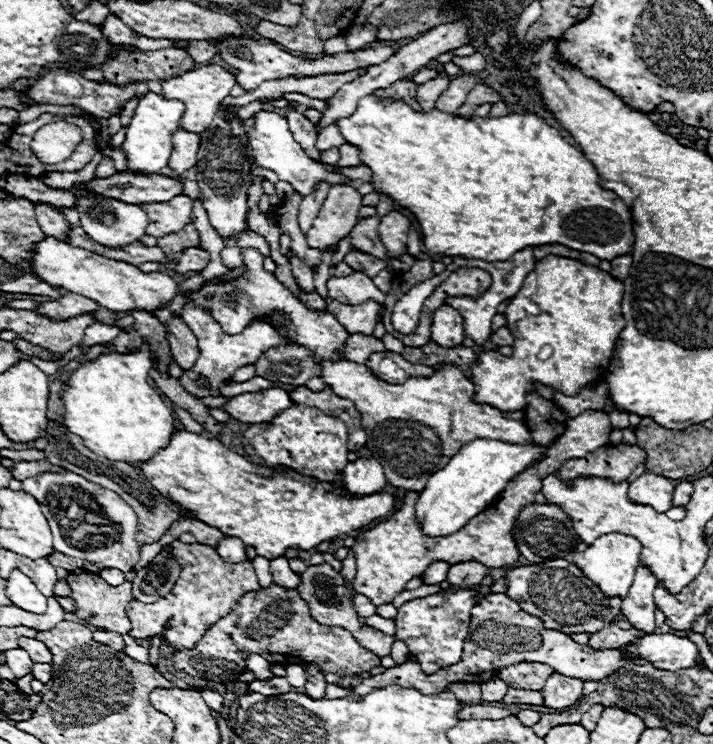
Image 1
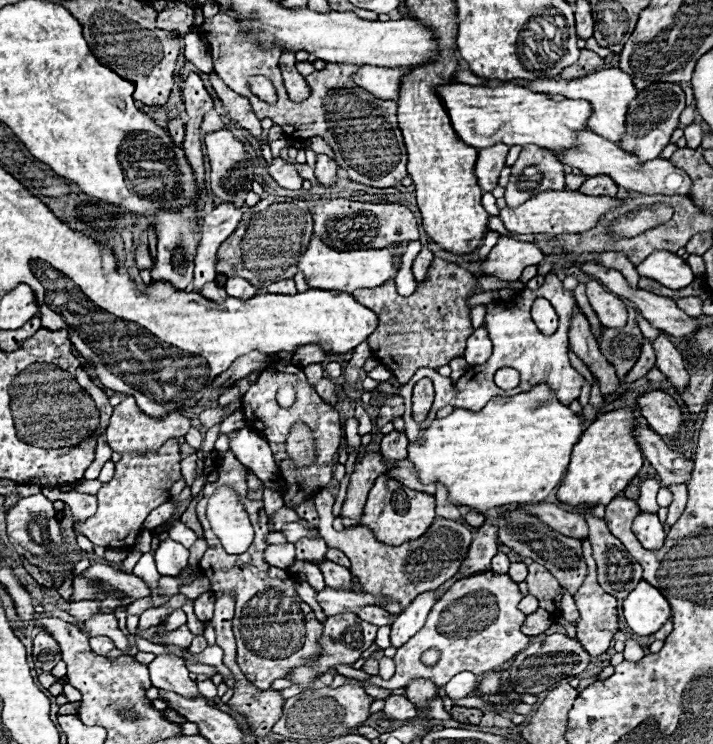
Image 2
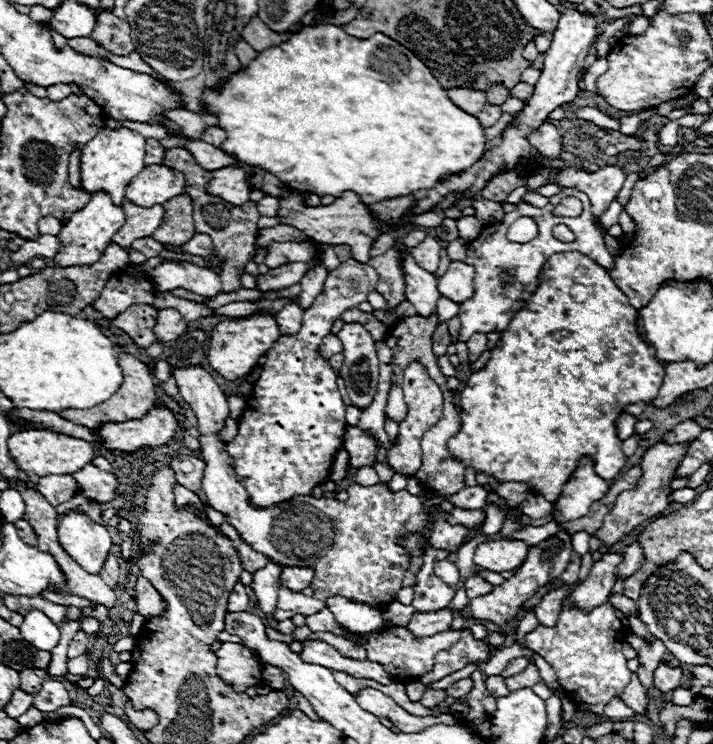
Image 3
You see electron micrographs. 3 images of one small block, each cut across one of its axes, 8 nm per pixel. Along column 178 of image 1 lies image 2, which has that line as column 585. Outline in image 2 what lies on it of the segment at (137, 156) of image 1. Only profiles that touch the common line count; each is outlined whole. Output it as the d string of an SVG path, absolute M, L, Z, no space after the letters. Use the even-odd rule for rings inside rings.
M452 82L436 86L436 94L448 110L458 136L474 148L488 148L502 142L508 146L536 144L548 150L568 150L574 146L574 134L586 130L586 118L592 112L586 100L554 102L548 94L538 94L512 82L496 88Z

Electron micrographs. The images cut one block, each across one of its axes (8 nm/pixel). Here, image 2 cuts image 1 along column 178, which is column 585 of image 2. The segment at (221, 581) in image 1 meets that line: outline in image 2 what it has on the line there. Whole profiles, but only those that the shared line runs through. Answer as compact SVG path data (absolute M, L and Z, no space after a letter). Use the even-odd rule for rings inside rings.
M586 540L582 544L582 556L588 564L588 578L582 584L582 588L578 588L574 592L574 600L580 612L580 622L578 622L578 640L580 644L590 652L590 654L604 654L610 648L612 636L618 632L618 616L616 616L616 598L612 598L610 594L606 594L597 581L597 568L595 560L593 559L593 551L590 548L590 542Z

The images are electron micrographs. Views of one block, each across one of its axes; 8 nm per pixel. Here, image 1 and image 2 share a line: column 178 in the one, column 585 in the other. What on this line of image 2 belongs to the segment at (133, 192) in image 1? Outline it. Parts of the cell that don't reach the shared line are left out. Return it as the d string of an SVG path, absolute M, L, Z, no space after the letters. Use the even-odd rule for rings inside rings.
M588 178L580 188L580 192L586 196L610 196L610 198L616 198L618 190L620 188L612 178Z

